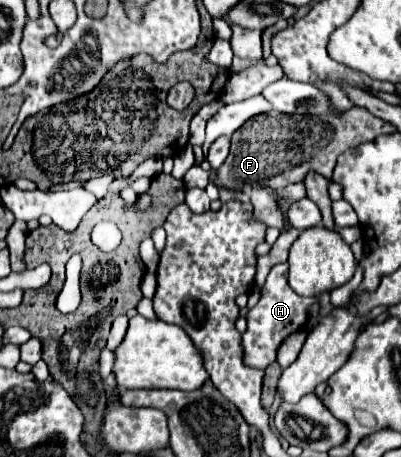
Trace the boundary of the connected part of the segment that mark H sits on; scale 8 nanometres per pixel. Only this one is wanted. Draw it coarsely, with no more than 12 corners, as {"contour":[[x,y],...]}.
{"contour":[[271,268],[241,336],[245,366],[265,370],[319,298]]}

